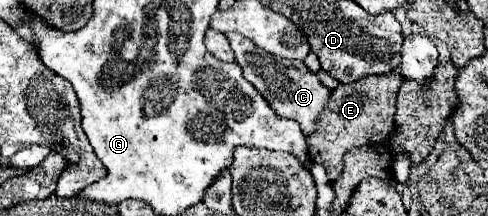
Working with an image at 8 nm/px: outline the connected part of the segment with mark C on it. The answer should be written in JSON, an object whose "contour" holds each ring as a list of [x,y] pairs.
{"contour":[[[226,33],[226,37],[230,41],[230,47],[236,53],[236,63],[244,71],[244,79],[250,81],[262,93],[262,97],[266,97],[270,107],[280,117],[298,121],[304,135],[310,135],[316,129],[316,119],[326,107],[326,101],[330,97],[330,91],[320,83],[320,79],[314,73],[310,73],[302,61],[286,61],[286,59],[274,57],[258,49],[254,43],[250,43],[246,37],[238,33]]]}

